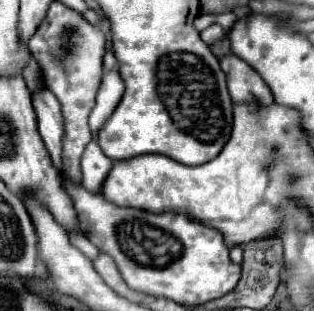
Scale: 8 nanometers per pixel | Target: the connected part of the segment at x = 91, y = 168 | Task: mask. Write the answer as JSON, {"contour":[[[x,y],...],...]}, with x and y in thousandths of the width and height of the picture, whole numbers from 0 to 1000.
{"contour":[[[293,450],[274,469],[255,534],[261,534],[261,592],[287,617],[318,617],[318,598],[357,540],[357,514],[331,502],[331,489],[312,476],[306,450]]]}

